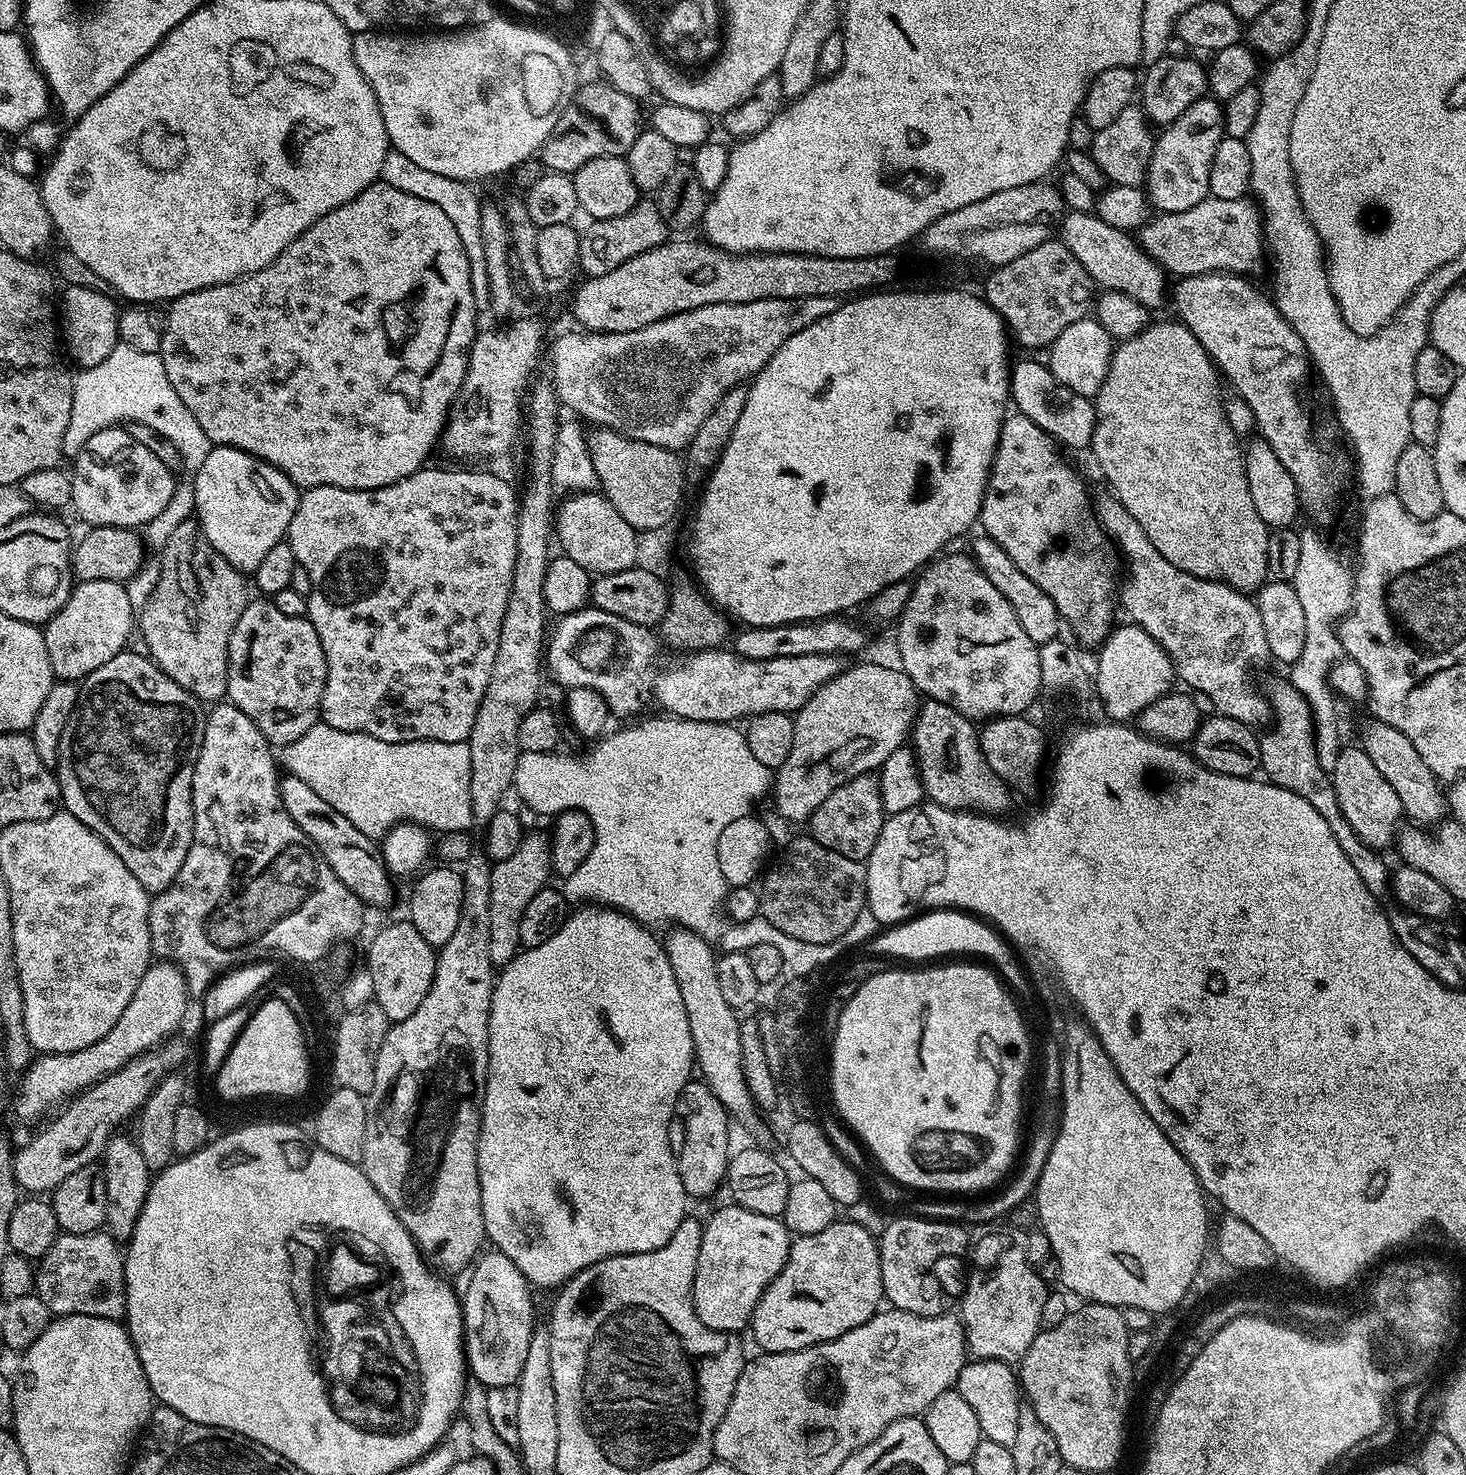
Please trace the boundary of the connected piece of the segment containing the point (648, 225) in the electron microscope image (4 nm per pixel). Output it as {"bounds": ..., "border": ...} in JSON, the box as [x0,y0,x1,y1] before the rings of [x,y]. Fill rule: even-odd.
{"bounds":[578,198,670,277],"border":[[[641,198],[636,205],[626,214],[618,214],[618,218],[606,218],[605,220],[592,220],[588,229],[580,232],[580,259],[578,261],[579,271],[584,271],[585,277],[601,276],[610,274],[610,270],[618,270],[622,262],[630,262],[630,258],[638,258],[646,250],[650,250],[659,244],[667,244],[670,239],[670,229],[668,223],[662,218],[658,210],[655,199]]]}

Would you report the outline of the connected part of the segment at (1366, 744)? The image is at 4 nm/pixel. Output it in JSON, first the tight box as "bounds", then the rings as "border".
{"bounds":[1358,720,1448,826],"border":[[[1372,720],[1365,726],[1358,744],[1370,758],[1370,762],[1378,766],[1382,778],[1386,778],[1386,782],[1394,786],[1398,798],[1402,798],[1405,817],[1414,819],[1411,821],[1420,826],[1432,826],[1445,819],[1448,812],[1445,789],[1430,766],[1422,762],[1422,754],[1414,750],[1414,742],[1410,742],[1410,738],[1402,734],[1402,730],[1394,730],[1394,726],[1383,724],[1381,720]]]}

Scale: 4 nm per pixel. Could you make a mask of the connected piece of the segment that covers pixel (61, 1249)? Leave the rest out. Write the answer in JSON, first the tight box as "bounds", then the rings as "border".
{"bounds":[34,1231,125,1319],"border":[[[107,1231],[57,1236],[50,1250],[40,1257],[38,1267],[34,1272],[34,1292],[46,1302],[53,1317],[90,1314],[90,1318],[125,1319],[124,1252]]]}

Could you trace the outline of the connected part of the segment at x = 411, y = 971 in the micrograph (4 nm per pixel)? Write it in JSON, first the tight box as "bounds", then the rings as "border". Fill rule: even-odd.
{"bounds":[366,918,437,1022],"border":[[[401,918],[397,924],[388,924],[368,944],[368,961],[366,967],[373,979],[370,989],[371,999],[384,1011],[390,1022],[405,1020],[418,1010],[422,998],[430,994],[434,982],[437,949],[414,930],[407,919]]]}

